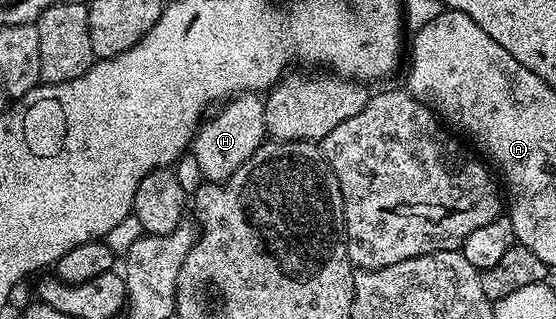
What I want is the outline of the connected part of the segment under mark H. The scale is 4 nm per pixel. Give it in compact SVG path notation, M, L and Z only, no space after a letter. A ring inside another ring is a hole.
M260 94L235 95L217 110L200 124L191 144L191 153L199 164L201 178L207 183L222 183L230 179L267 139L265 101ZM221 109L222 111L217 111Z

